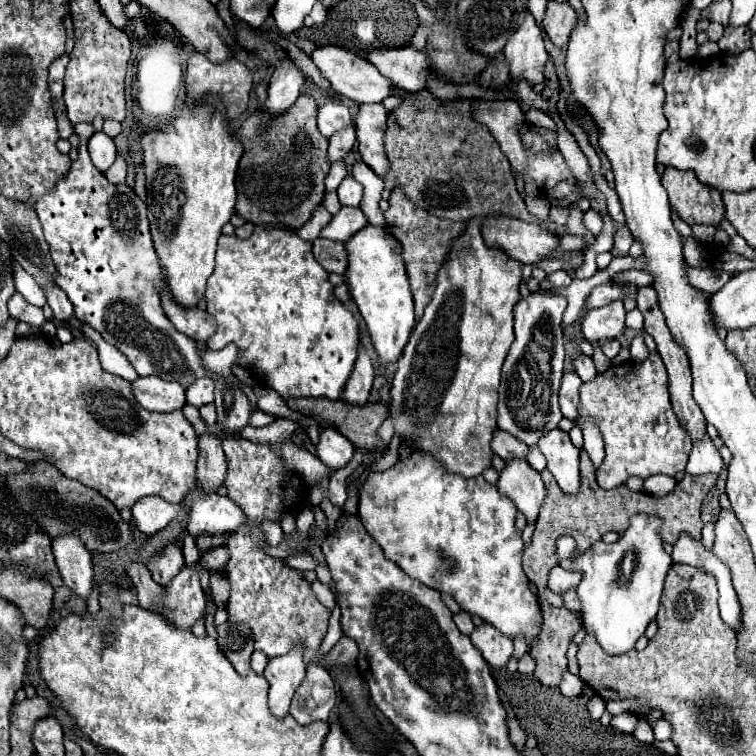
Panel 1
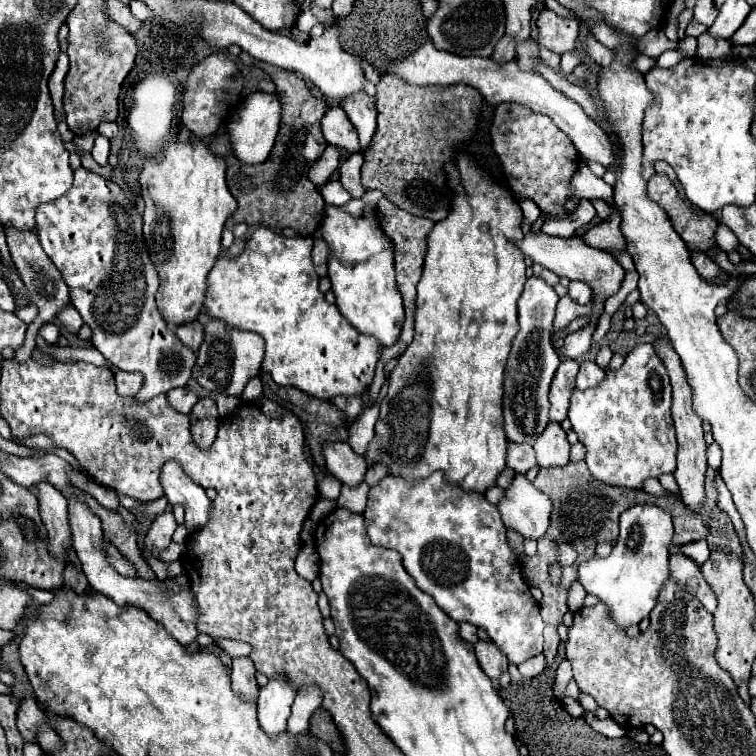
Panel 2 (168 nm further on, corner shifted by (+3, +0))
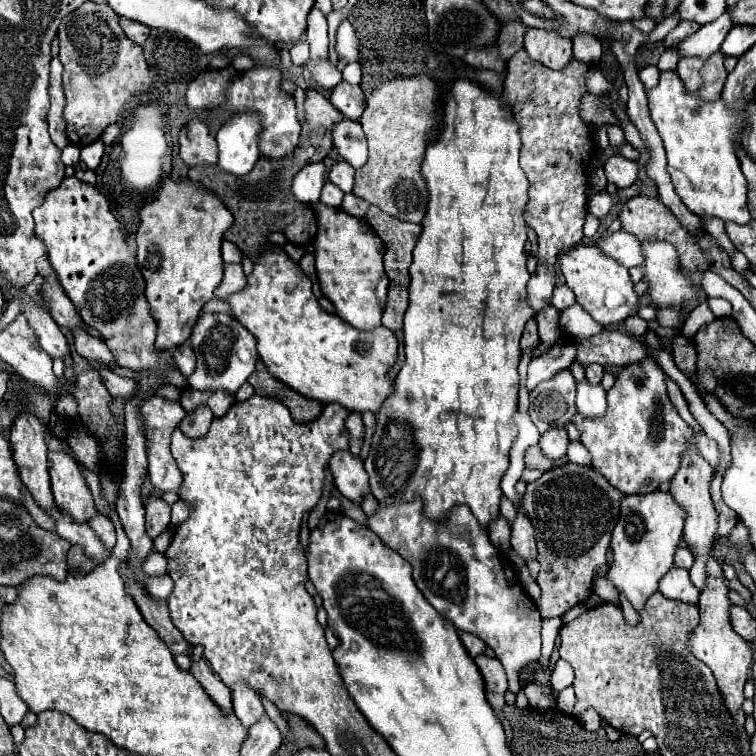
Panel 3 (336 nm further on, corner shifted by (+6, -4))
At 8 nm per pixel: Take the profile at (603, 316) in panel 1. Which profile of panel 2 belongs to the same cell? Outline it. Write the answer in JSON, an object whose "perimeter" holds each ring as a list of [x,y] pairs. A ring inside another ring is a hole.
{"perimeter":[[[587,324],[571,334],[565,336],[565,346],[561,348],[561,352],[571,358],[571,360],[579,360],[589,348],[591,348],[591,338],[593,338],[593,332],[595,332],[595,326],[593,324]]]}

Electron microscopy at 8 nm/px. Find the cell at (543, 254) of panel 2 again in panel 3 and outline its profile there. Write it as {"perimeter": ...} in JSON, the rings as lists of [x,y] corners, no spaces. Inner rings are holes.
{"perimeter":[[[576,246],[560,256],[560,272],[566,286],[574,292],[578,304],[602,326],[612,326],[634,316],[640,308],[640,298],[634,292],[634,282],[630,280],[628,268],[618,264],[614,258],[606,256],[598,246]]]}

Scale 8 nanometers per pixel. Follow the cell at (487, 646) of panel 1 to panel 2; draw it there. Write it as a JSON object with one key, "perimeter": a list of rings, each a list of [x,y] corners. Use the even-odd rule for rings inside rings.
{"perimeter":[[[479,640],[475,646],[475,654],[477,654],[477,660],[483,668],[483,672],[491,678],[491,680],[497,680],[501,676],[503,670],[507,670],[507,656],[499,650],[497,644],[493,644],[491,640]]]}

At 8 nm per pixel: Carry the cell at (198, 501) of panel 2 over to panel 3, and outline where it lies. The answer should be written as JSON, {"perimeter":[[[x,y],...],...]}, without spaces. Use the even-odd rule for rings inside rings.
{"perimeter":[[[150,396],[140,404],[140,418],[144,422],[144,436],[146,436],[146,448],[148,448],[148,476],[152,486],[160,492],[168,492],[168,490],[178,492],[182,484],[180,470],[170,452],[170,436],[184,416],[186,412],[178,402],[172,402],[160,396]]]}

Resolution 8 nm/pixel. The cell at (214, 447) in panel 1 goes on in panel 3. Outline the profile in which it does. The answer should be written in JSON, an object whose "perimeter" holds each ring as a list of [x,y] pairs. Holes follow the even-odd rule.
{"perimeter":[[[200,406],[194,412],[188,412],[184,420],[178,424],[178,428],[188,436],[188,438],[202,438],[206,436],[210,424],[214,420],[214,414],[208,406]]]}

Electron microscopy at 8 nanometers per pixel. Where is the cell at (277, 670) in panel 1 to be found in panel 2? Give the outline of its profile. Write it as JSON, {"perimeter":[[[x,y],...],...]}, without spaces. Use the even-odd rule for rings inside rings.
{"perimeter":[[[287,676],[269,678],[267,686],[259,690],[257,712],[259,724],[269,736],[277,736],[287,730],[287,718],[291,714],[291,704],[295,698],[295,688],[289,684]]]}

